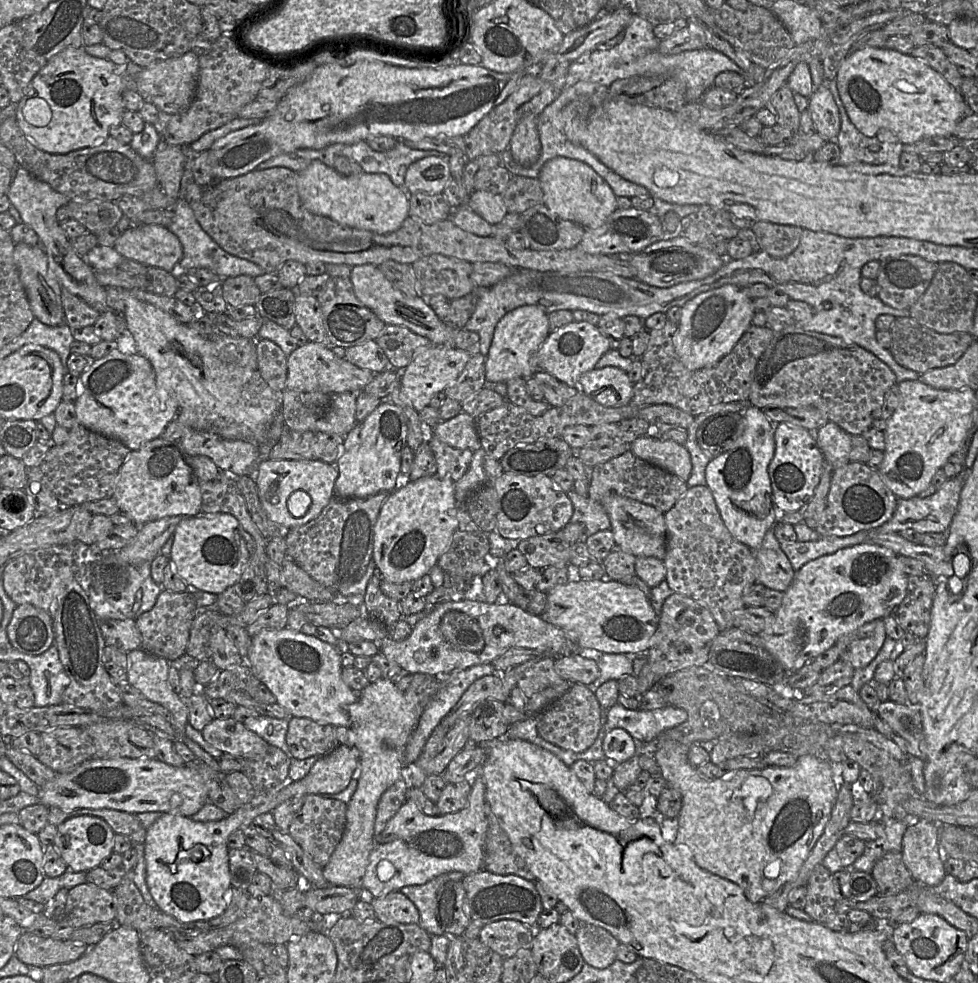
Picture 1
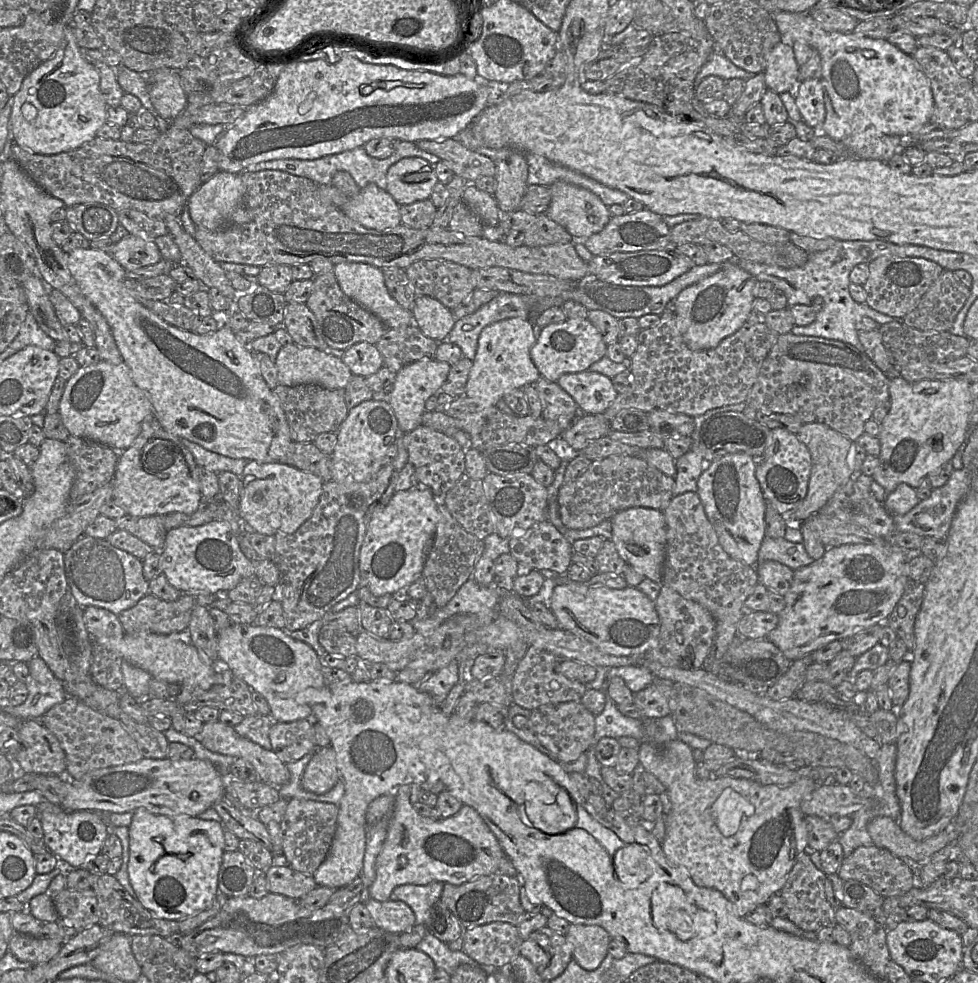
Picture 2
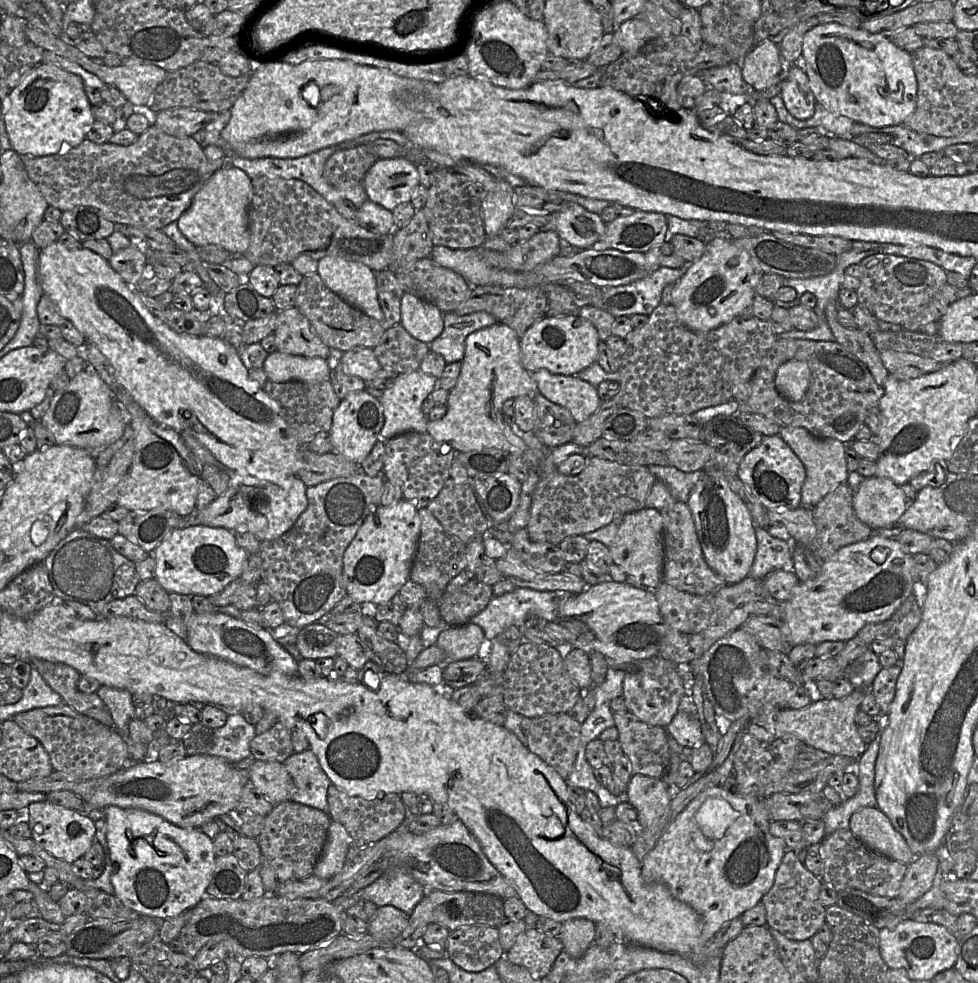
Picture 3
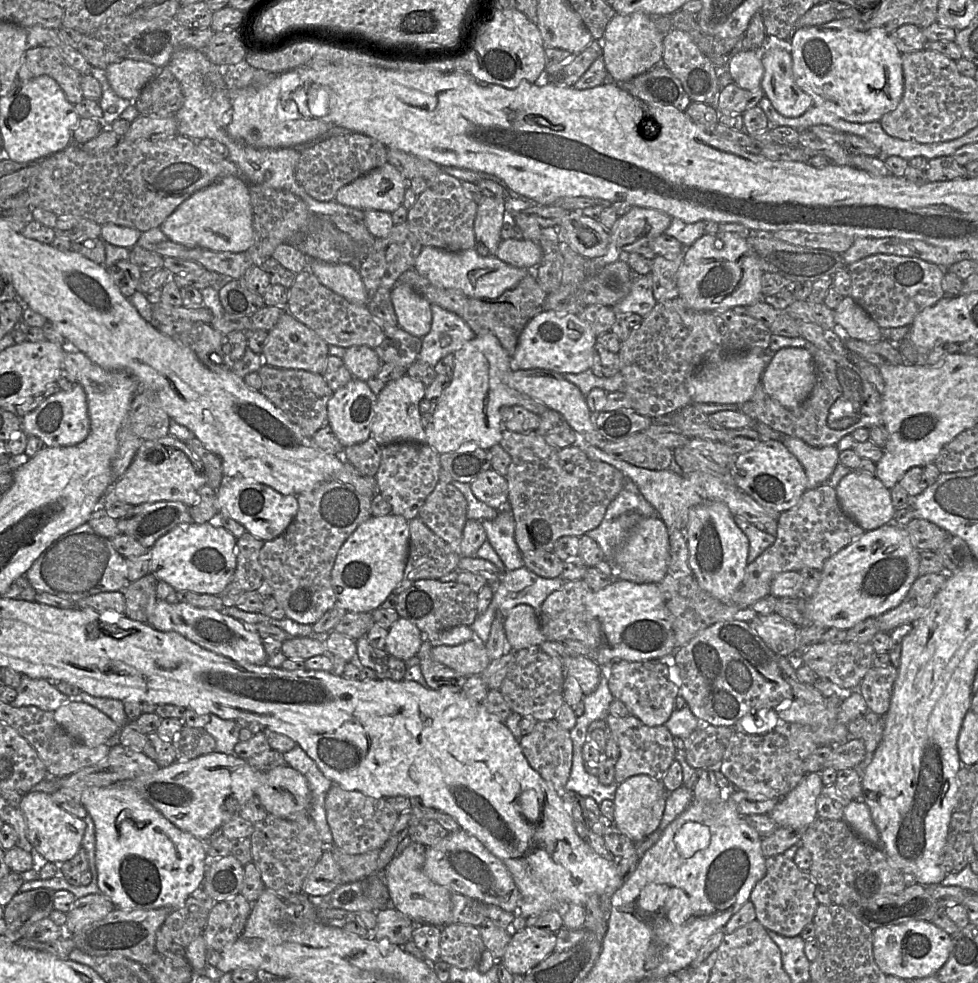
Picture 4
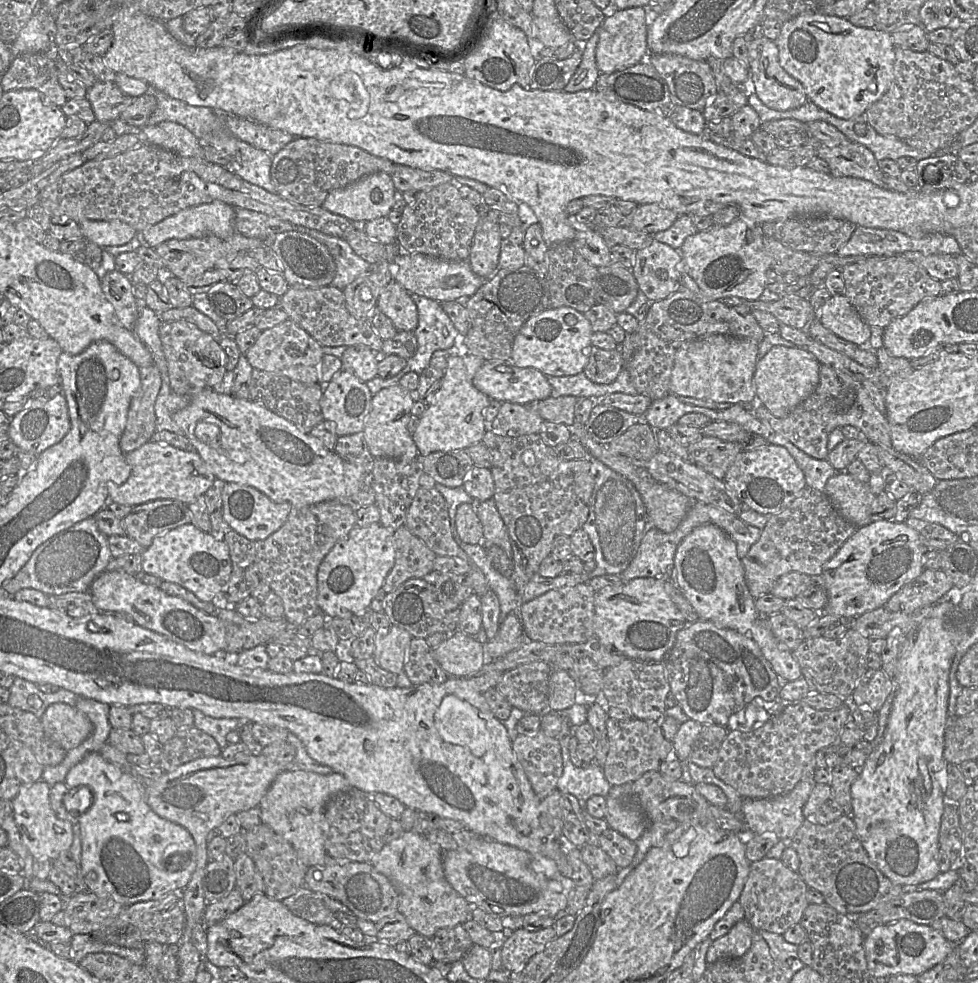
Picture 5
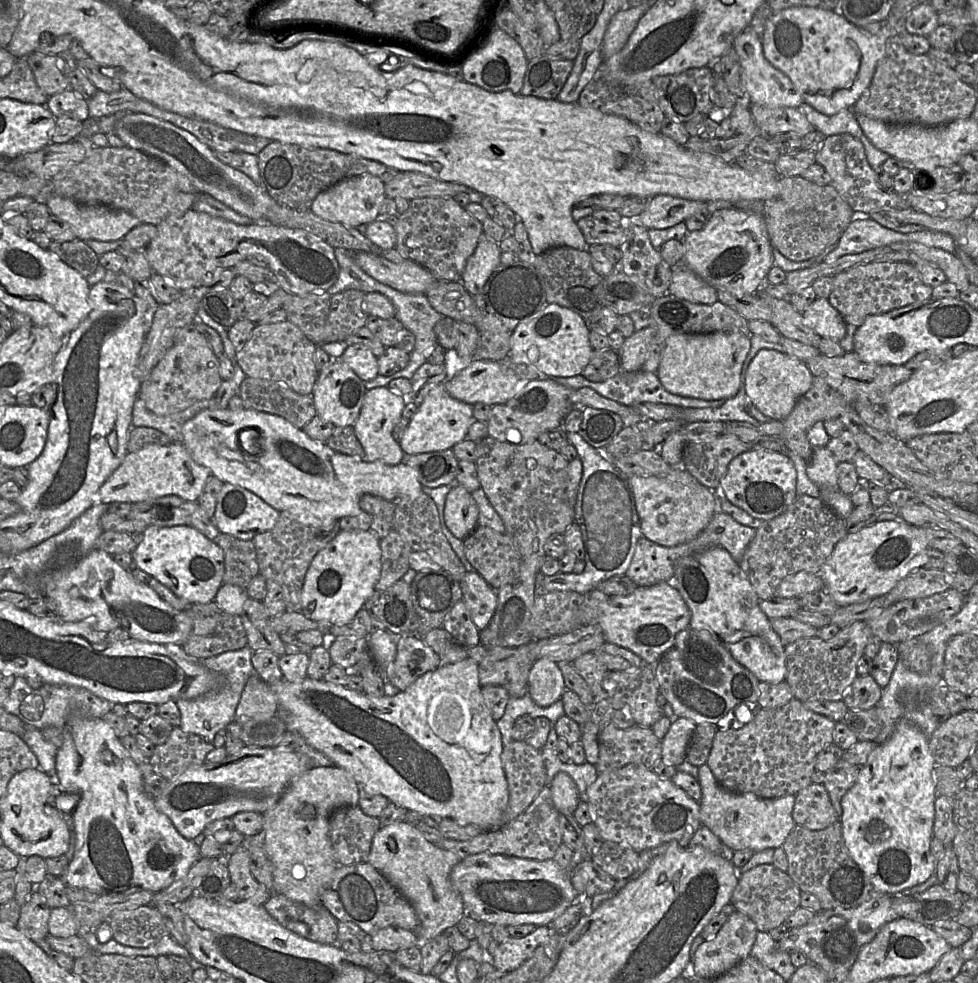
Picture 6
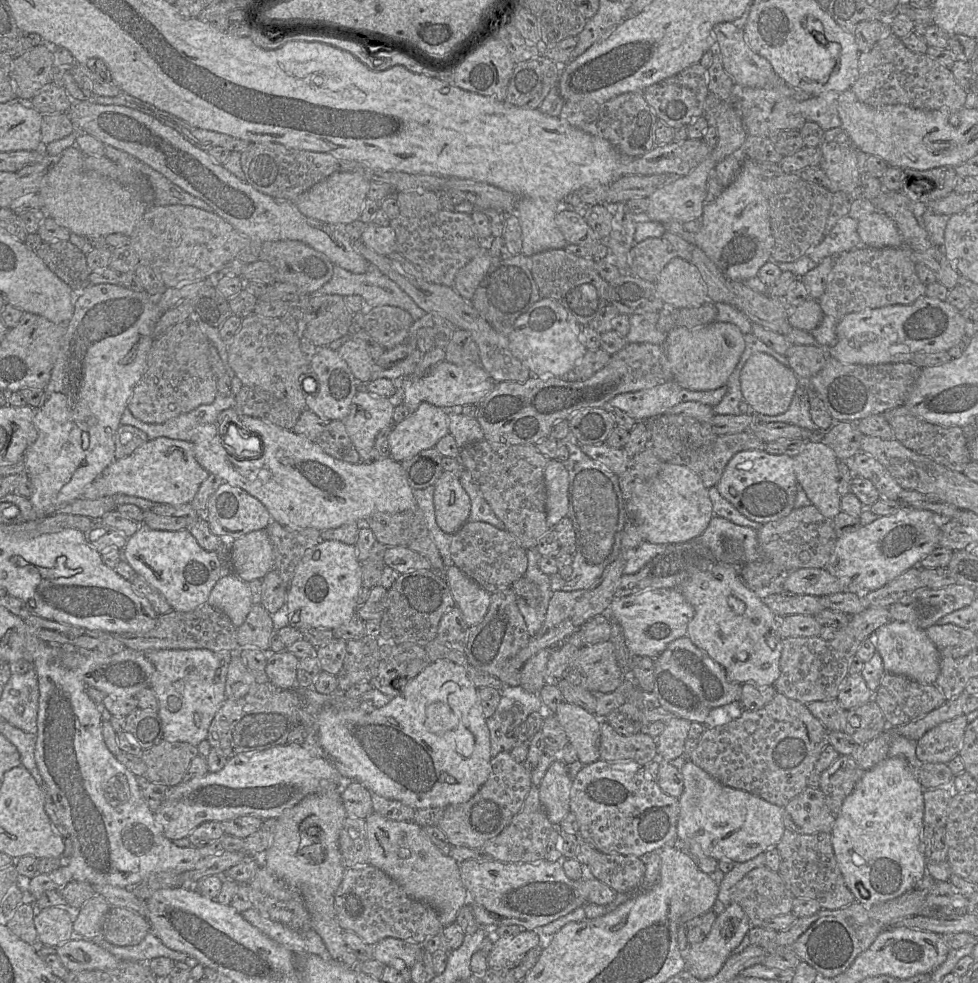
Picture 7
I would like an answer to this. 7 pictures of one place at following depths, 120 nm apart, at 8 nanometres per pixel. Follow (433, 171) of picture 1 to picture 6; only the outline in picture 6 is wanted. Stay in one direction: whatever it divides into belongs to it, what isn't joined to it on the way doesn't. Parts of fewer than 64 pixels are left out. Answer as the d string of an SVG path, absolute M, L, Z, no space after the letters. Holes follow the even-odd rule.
M371 174L348 177L319 193L308 208L317 216L356 228L378 218L381 203L386 198L385 183Z

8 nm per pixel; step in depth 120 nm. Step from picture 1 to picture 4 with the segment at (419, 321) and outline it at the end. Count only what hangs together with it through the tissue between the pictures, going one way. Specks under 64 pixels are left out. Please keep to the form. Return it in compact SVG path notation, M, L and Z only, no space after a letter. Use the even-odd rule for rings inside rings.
M311 260L309 269L321 284L333 292L352 303L367 305L369 295L356 265Z

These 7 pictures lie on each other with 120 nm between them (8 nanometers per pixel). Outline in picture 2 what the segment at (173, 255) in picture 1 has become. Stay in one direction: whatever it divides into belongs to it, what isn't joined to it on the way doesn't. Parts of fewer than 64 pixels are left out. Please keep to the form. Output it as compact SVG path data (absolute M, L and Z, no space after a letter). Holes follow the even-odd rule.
M128 233L114 246L110 254L125 270L136 270L162 259L154 240L146 240Z

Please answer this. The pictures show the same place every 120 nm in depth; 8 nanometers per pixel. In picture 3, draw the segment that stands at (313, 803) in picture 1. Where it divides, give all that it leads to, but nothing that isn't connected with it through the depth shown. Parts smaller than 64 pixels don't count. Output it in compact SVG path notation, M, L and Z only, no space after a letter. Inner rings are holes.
M292 800L274 805L265 816L264 828L256 840L262 860L273 868L279 883L313 874L326 842L330 823L328 813Z

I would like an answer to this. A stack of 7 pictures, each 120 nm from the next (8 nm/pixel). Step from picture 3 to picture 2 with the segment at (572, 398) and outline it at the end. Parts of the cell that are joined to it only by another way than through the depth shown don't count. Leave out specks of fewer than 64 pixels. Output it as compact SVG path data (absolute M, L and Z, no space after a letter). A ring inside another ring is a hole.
M588 370L564 374L557 383L573 397L582 414L602 414L618 396L611 378Z

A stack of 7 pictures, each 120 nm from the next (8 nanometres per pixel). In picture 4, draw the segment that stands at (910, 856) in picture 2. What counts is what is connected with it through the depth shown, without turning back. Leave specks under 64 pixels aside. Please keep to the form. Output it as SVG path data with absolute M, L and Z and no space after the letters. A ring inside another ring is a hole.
M854 800L849 802L842 819L862 839L874 846L879 846L879 831L872 820L870 809L864 801Z

